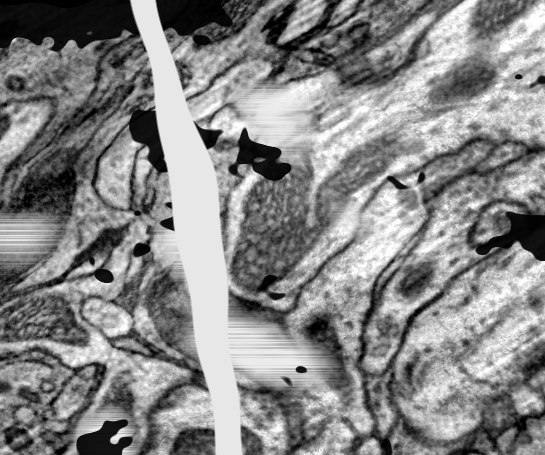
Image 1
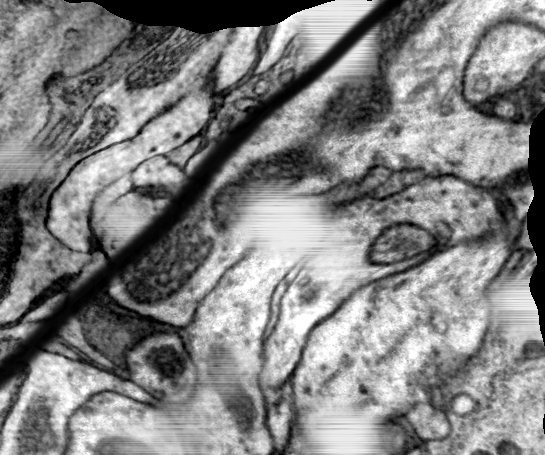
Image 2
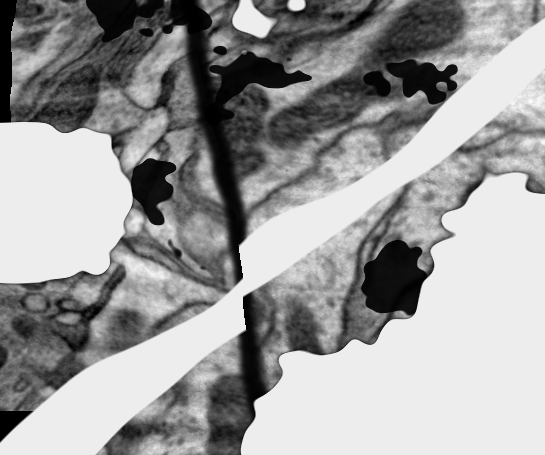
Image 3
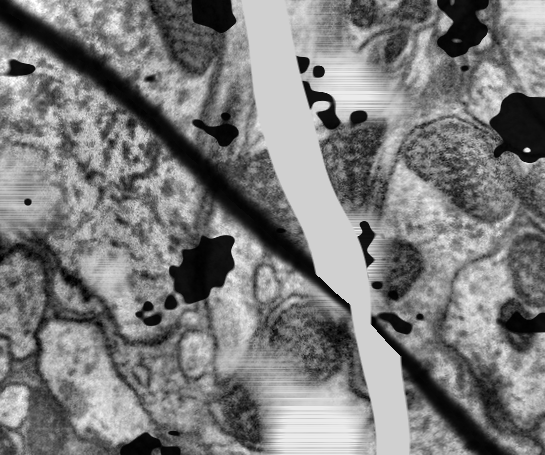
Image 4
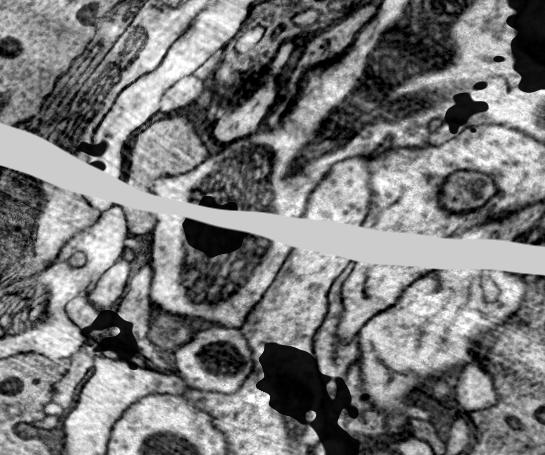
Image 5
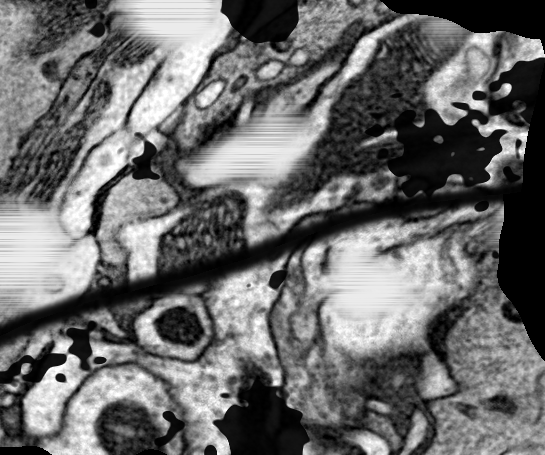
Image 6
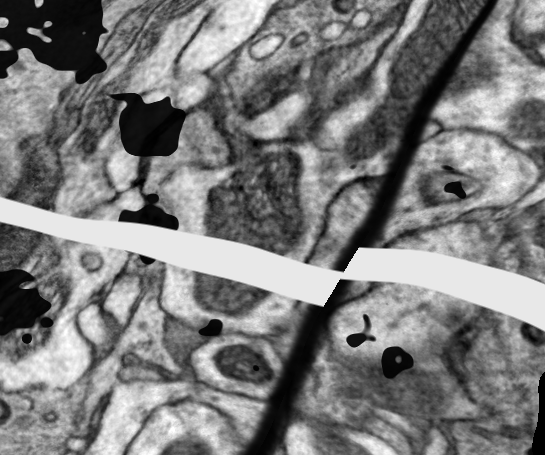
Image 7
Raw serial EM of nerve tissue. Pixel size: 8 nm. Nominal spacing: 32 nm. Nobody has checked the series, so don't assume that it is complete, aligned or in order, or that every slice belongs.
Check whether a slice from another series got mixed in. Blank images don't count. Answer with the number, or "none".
4

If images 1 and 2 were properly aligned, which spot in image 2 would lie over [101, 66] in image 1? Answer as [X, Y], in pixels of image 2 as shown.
[51, 101]

